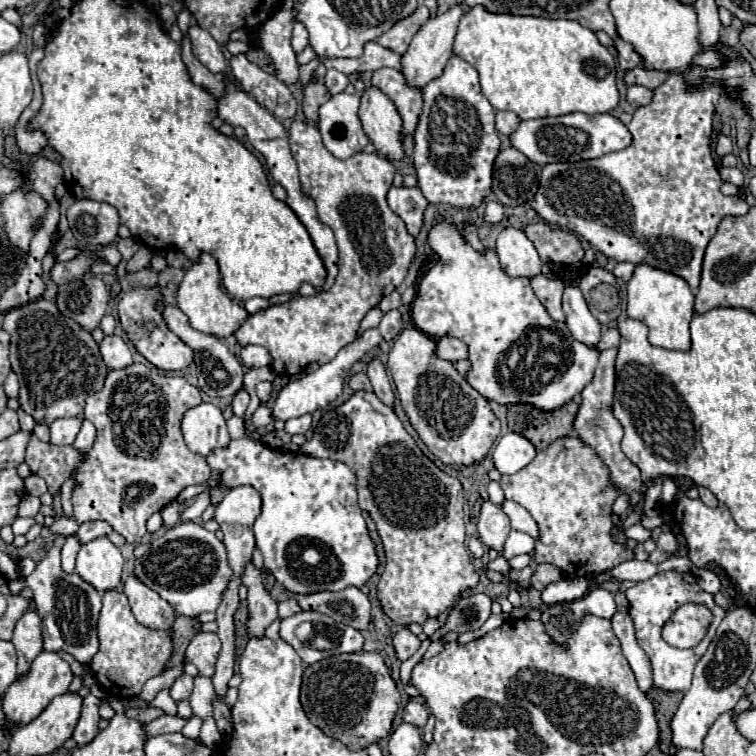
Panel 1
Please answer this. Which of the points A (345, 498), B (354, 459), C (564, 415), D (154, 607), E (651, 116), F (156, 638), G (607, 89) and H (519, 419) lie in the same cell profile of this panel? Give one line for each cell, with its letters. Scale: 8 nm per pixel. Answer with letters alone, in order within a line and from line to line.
A
B
C H
D
E
F
G

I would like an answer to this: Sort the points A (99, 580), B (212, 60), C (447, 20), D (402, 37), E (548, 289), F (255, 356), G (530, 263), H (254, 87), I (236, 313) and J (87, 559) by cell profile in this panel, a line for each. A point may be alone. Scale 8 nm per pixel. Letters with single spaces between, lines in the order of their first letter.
A J
B
C
D
E
F
G
H
I

